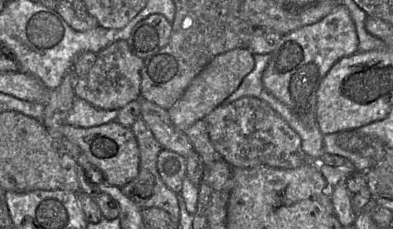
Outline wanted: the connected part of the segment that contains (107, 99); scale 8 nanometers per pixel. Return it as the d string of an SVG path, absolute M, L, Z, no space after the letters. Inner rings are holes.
M119 40L98 52L95 64L83 77L76 78L74 92L94 107L103 110L119 110L141 97L141 71L145 60L136 56L127 41Z

